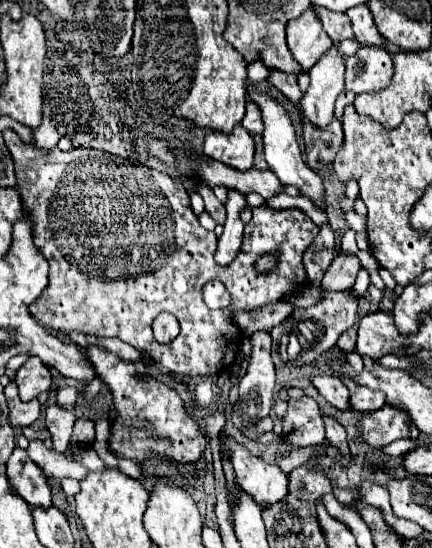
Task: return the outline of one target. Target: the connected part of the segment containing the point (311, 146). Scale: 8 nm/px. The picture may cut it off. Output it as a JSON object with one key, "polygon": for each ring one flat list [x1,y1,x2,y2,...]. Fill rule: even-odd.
{"polygon":[[301,112,301,126,303,126,303,140,305,140,305,154,309,166,319,172,319,162,331,164,341,150,341,142,345,140,343,130,341,130,341,120,333,118,333,122,325,128,313,126]]}

